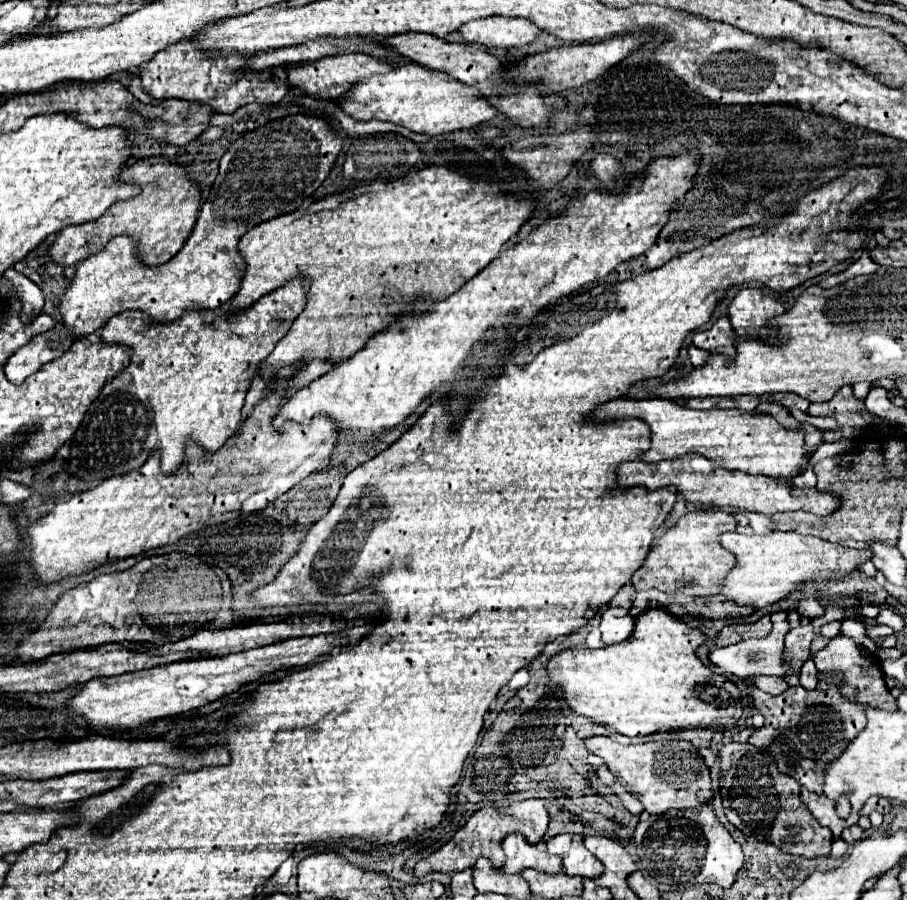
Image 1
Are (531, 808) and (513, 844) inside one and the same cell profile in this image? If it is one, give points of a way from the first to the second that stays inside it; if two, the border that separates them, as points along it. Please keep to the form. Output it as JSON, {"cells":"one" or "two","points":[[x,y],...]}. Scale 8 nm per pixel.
{"cells":"two","points":[[502,868],[504,866],[505,860],[501,844],[502,841],[510,833],[522,834],[527,839],[527,842],[533,844],[540,844]]}

